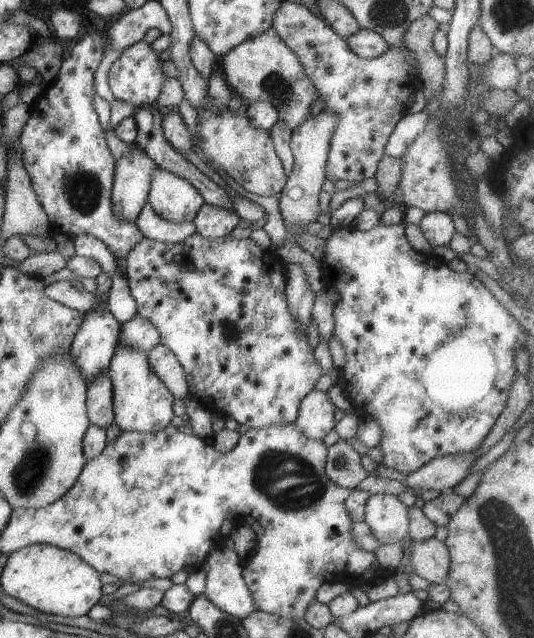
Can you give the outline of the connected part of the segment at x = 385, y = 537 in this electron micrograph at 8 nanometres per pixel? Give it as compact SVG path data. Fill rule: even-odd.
M369 494L363 522L380 544L400 543L408 537L407 507L392 494Z

